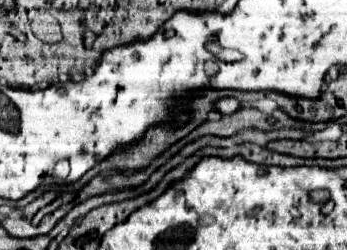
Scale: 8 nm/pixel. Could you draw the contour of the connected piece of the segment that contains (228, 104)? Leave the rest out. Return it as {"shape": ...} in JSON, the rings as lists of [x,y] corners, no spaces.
{"shape":[[[221,98],[221,100],[217,102],[217,110],[219,110],[223,116],[229,116],[229,114],[241,110],[241,102],[235,100],[235,98]]]}

